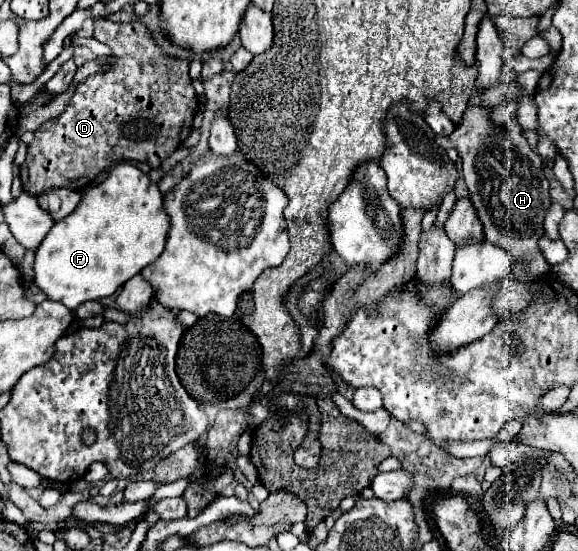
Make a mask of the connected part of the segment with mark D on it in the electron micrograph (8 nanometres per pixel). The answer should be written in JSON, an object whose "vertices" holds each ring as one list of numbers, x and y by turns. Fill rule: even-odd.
{"vertices":[[97,18,95,40,103,42,113,50,115,62,107,72,85,78,77,86,69,108,59,118,53,118,35,130,35,138,27,146,27,158,21,164,19,174,23,190,27,194,37,196,49,188,81,190,89,186,103,170,121,160,145,162,147,166,159,170,161,164,191,134,193,118,197,114,197,92,189,78,189,60,167,56,163,48,153,40,151,30,141,22,117,24,107,18]]}

